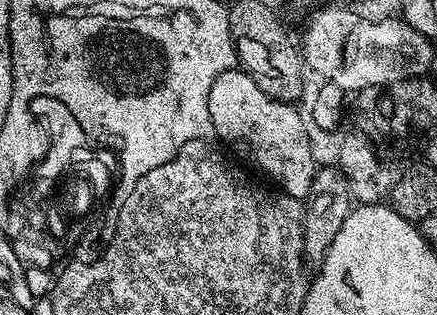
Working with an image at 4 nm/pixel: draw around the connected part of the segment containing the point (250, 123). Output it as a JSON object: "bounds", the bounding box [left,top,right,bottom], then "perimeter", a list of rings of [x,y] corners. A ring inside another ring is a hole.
{"bounds":[208,68,316,200],"perimeter":[[[240,68],[222,72],[213,81],[208,98],[214,134],[237,148],[239,154],[270,177],[269,181],[277,184],[282,193],[305,200],[310,195],[316,163],[308,130],[296,109],[291,103],[272,100]]]}

